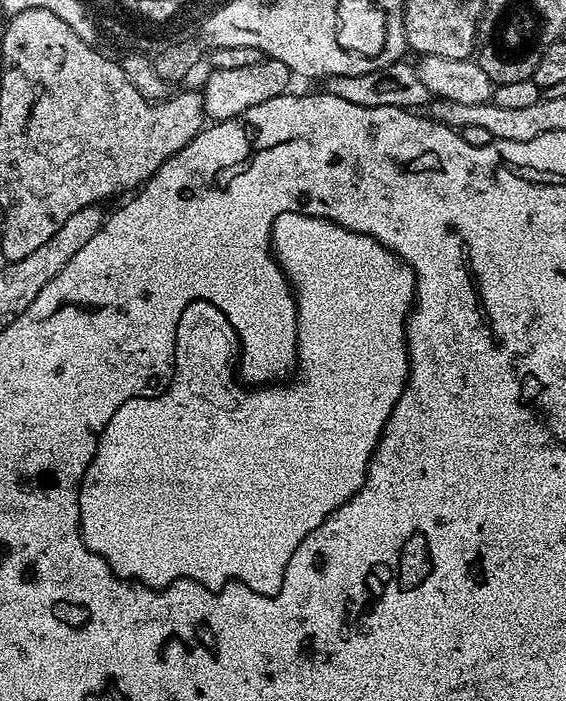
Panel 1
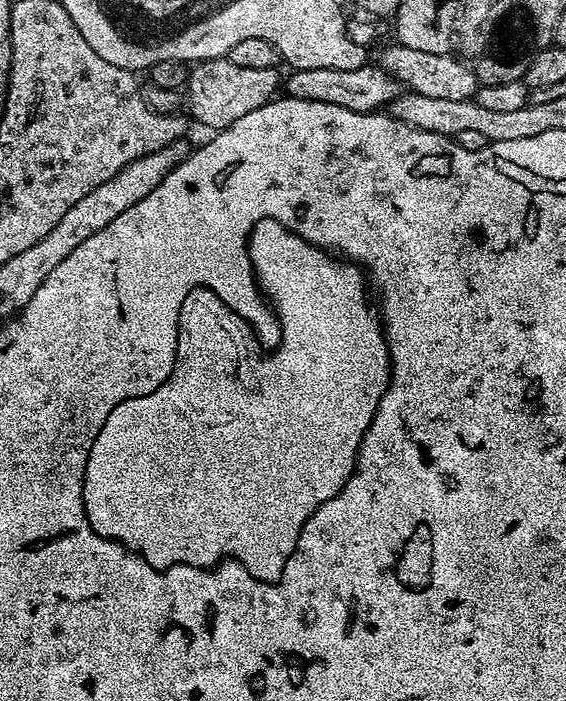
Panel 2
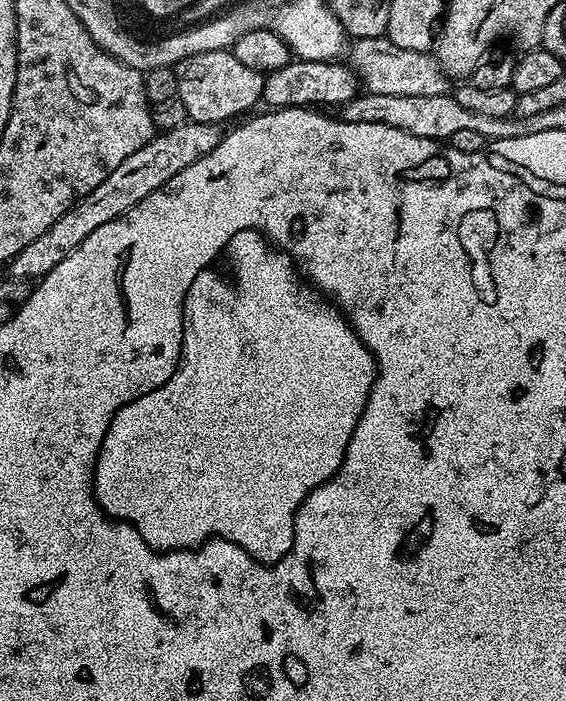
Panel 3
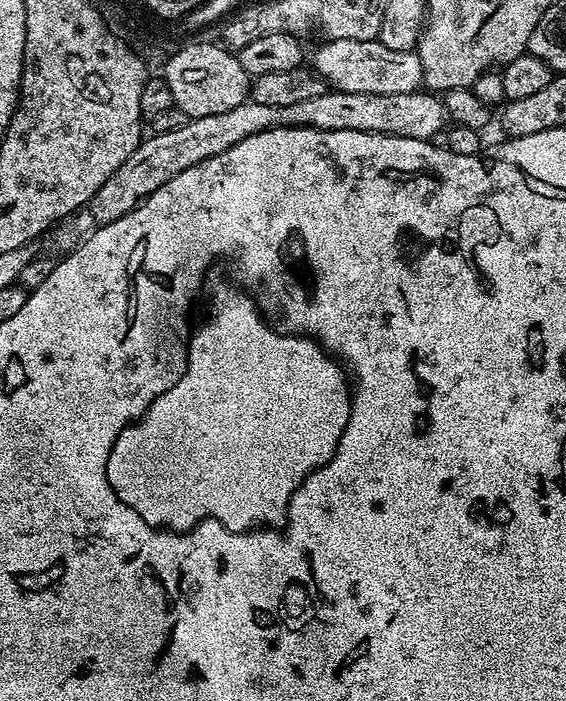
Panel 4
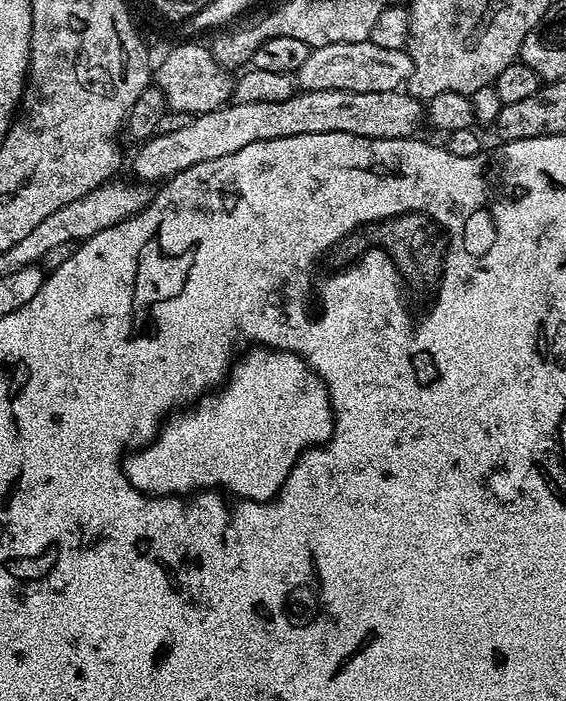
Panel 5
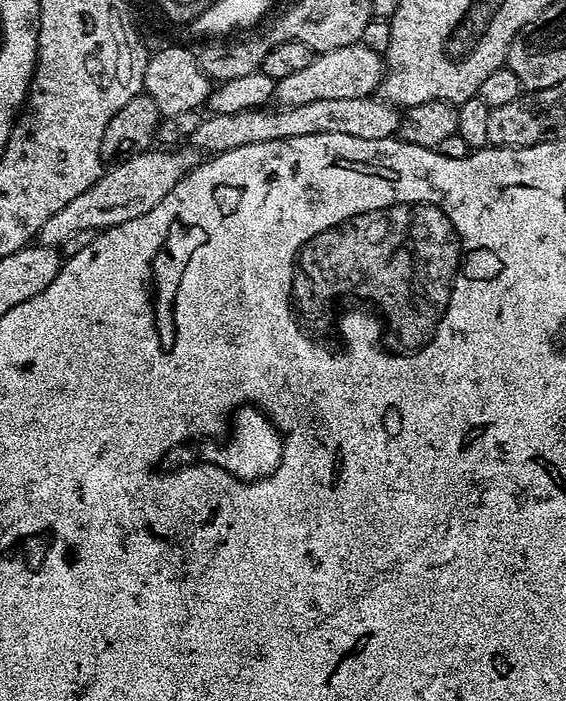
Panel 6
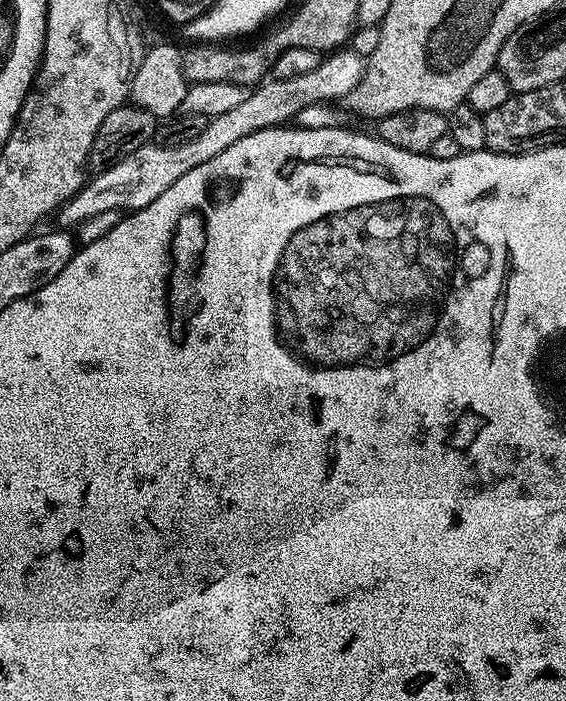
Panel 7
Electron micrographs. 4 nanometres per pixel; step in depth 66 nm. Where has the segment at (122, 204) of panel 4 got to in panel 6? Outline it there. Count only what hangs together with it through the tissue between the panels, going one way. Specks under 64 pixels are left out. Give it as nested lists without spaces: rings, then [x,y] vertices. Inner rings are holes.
[[[376,94],[362,98],[318,98],[318,102],[306,102],[306,106],[265,106],[241,113],[212,114],[201,119],[190,140],[197,149],[205,148],[208,154],[250,146],[254,142],[302,138],[306,134],[350,134],[350,138],[391,140],[400,131],[401,115],[401,109]]]

